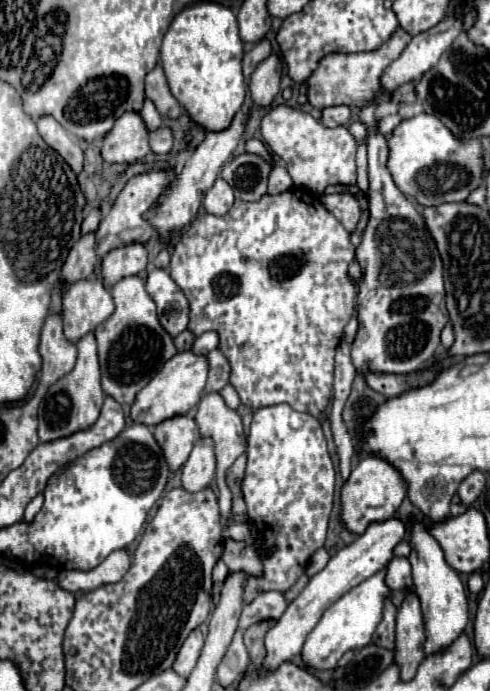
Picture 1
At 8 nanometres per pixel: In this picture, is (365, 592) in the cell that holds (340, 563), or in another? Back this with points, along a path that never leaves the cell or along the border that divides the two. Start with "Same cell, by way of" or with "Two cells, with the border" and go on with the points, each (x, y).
Two cells, with the border (327, 609), (340, 597), (348, 593), (350, 589), (360, 585), (360, 583), (369, 579), (378, 571), (383, 570), (383, 568), (387, 568)

